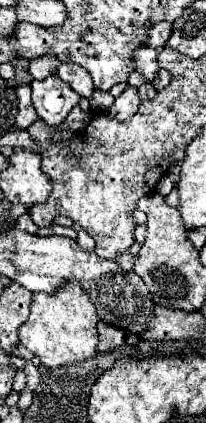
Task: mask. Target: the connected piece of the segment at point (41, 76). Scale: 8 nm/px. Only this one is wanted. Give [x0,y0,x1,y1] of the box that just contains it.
[29,56,61,80]

